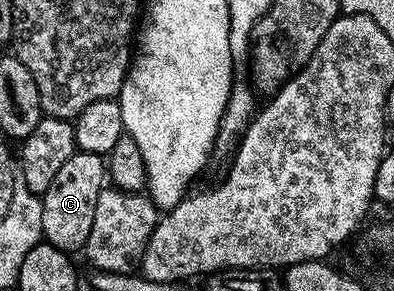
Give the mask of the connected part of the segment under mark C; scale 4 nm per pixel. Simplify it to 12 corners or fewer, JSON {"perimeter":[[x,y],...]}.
{"perimeter":[[75,151],[42,193],[43,239],[79,253],[105,157]]}

